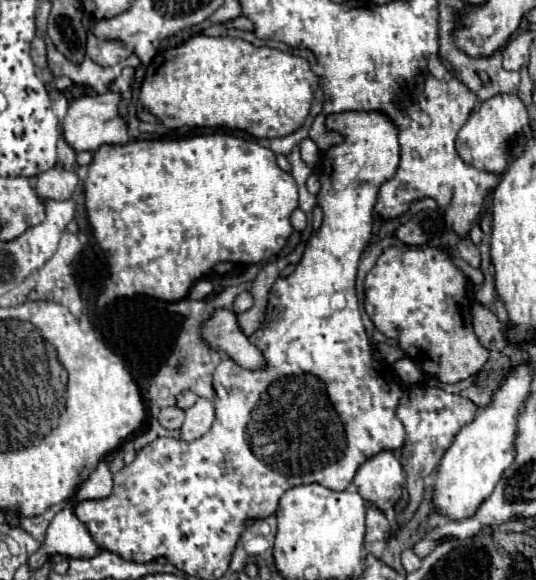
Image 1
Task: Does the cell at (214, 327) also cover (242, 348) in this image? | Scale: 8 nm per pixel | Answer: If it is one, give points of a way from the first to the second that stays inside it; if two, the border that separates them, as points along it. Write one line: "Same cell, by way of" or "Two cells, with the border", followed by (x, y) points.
Same cell, by way of (229, 338)

